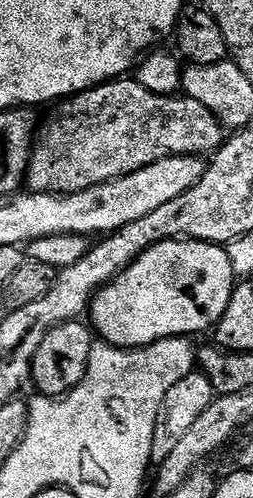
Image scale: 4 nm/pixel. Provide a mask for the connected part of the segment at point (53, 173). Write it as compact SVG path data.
M119 77L112 79L108 83L102 83L98 87L93 87L90 91L81 91L79 95L73 96L61 104L62 107L46 124L41 124L40 130L36 135L34 149L30 153L30 169L28 172L28 187L31 192L40 195L71 195L77 191L83 191L89 187L95 187L101 183L107 183L113 179L119 179L121 175L127 175L133 171L144 169L148 165L152 165L156 161L160 161L164 157L172 157L173 155L201 155L209 156L218 150L224 142L224 128L222 123L208 109L204 109L204 105L200 105L200 101L190 99L184 93L177 95L161 95L160 93L152 93L148 89L144 89L144 85L138 83L134 77Z

